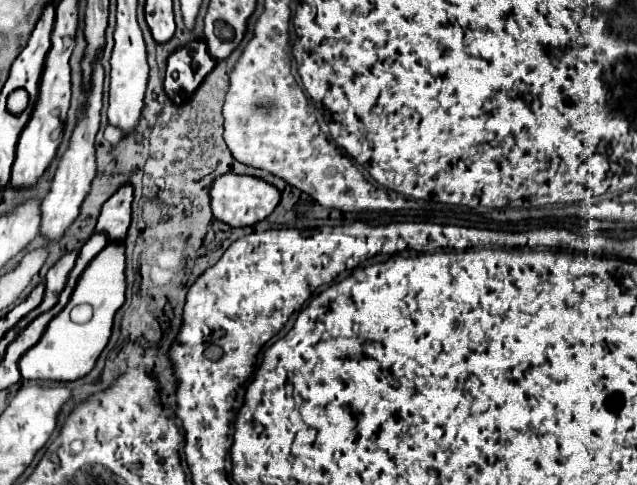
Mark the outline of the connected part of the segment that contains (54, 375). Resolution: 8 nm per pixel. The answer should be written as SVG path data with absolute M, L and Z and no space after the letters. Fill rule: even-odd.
M108 243L94 259L92 263L84 269L84 273L78 279L78 285L68 301L68 305L64 307L64 311L60 315L56 315L46 331L44 337L40 337L40 341L30 347L24 357L20 359L20 373L24 381L76 381L84 375L88 375L98 359L98 355L102 353L102 349L106 347L108 339L110 339L110 329L112 329L112 321L116 311L124 305L124 289L126 289L126 279L124 279L124 245L114 245ZM88 303L94 309L94 315L88 323L74 323L70 319L70 309L76 305Z

